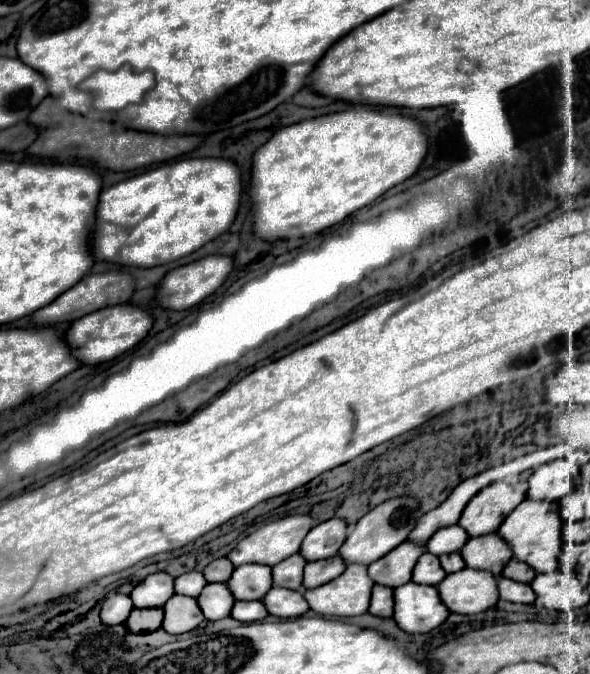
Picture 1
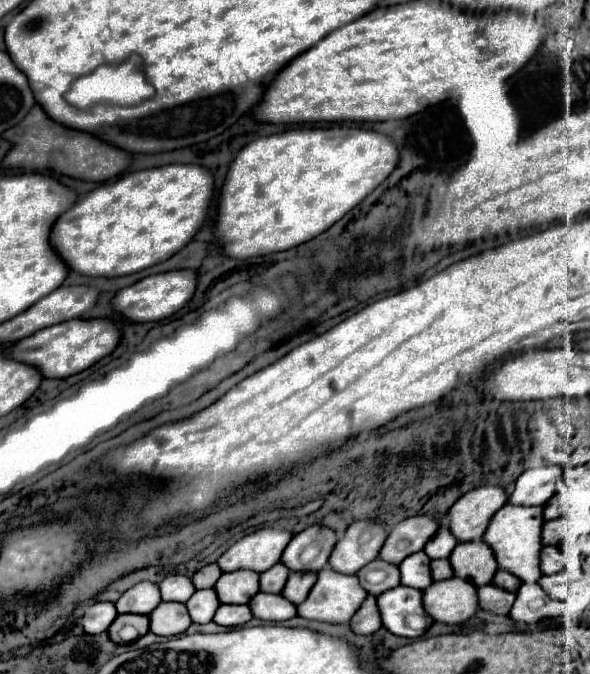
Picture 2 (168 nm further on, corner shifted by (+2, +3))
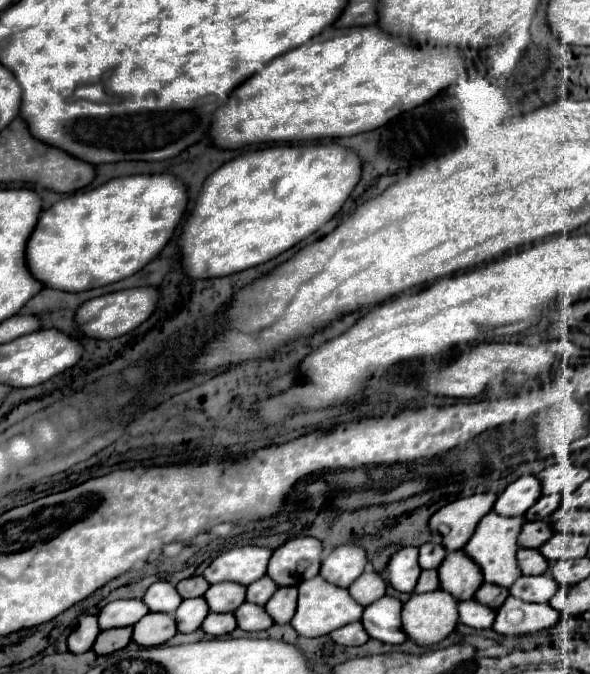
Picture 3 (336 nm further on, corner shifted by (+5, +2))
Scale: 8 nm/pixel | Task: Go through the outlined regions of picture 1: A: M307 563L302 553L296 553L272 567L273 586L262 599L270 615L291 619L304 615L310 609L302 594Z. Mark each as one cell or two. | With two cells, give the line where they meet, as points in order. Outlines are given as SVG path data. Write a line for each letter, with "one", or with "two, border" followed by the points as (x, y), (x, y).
A: two, border (273, 586), (278, 585), (297, 589), (301, 593)

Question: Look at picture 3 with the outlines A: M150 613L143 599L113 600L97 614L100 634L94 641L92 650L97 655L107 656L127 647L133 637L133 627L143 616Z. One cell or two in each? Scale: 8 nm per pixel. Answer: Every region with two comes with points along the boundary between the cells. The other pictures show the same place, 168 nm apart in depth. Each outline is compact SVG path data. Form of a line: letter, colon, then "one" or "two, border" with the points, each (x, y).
A: two, border (132, 627), (130, 625), (123, 625), (109, 627), (100, 631)

